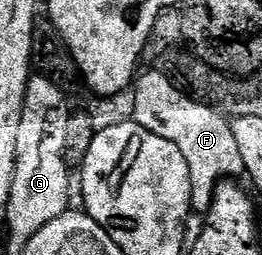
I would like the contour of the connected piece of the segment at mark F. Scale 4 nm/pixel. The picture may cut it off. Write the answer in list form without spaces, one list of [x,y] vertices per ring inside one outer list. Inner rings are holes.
[[[152,69],[141,74],[144,83],[138,78],[134,83],[134,91],[140,94],[140,104],[136,107],[134,119],[144,119],[149,127],[160,131],[158,137],[168,135],[166,141],[176,139],[182,157],[186,157],[186,165],[190,165],[190,185],[200,183],[200,187],[208,187],[208,195],[215,197],[216,188],[225,181],[235,180],[235,175],[245,174],[242,153],[238,149],[238,141],[234,141],[231,122],[201,103],[195,103],[189,95],[177,89],[159,70]],[[200,175],[208,175],[208,179],[200,179]]]

